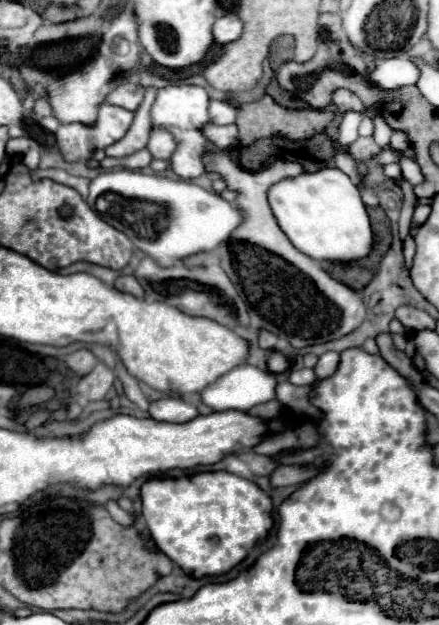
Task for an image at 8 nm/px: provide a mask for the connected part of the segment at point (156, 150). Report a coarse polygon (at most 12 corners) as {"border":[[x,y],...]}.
{"border":[[153,129],[147,149],[153,159],[169,161],[175,139],[161,129]]}

